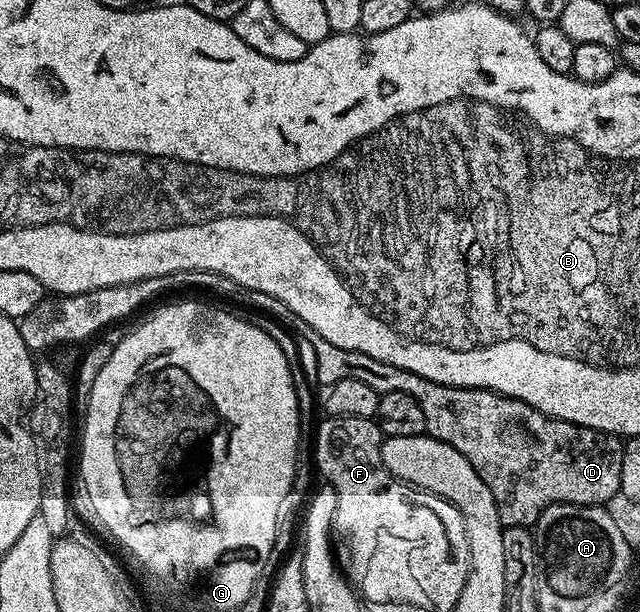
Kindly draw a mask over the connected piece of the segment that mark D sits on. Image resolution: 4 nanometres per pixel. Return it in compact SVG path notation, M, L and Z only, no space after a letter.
M185 270L184 272L172 272L168 276L156 276L155 278L148 278L146 280L140 280L139 282L133 282L127 286L109 286L108 288L100 288L99 290L93 290L92 292L84 292L83 294L64 294L61 296L46 296L43 297L40 304L36 304L36 308L32 308L32 312L28 312L28 316L17 319L18 331L20 336L24 340L24 344L32 352L39 352L38 350L50 350L53 346L58 346L61 342L82 342L85 338L93 339L94 333L97 330L102 330L105 326L110 326L113 322L118 322L121 318L126 318L129 314L137 312L141 306L149 304L153 298L158 298L161 294L166 294L169 290L211 290L218 298L227 298L230 302L239 302L242 306L255 306L256 309L262 310L258 312L265 312L269 317L276 319L277 322L281 322L282 327L289 330L294 335L295 339L304 341L310 345L310 350L314 353L314 370L312 366L312 374L316 379L318 377L317 385L325 388L336 384L336 380L360 380L363 384L368 384L368 388L372 388L379 396L392 392L393 390L399 390L400 392L408 392L408 396L416 396L416 400L420 404L420 408L424 408L424 420L426 421L426 434L431 438L440 440L444 444L448 444L452 448L456 448L456 452L460 452L460 456L464 456L464 460L468 460L468 464L472 464L472 468L476 468L476 476L480 476L480 480L484 480L484 484L488 484L488 488L492 492L492 500L496 500L496 508L498 509L498 515L502 521L503 527L507 526L524 526L527 528L533 527L534 523L538 521L538 517L545 511L546 507L556 504L557 502L567 502L568 504L576 504L577 506L601 506L605 507L610 498L616 496L616 494L622 488L622 452L624 449L624 442L621 437L613 434L605 434L602 430L589 430L583 426L574 426L570 422L561 422L559 418L550 418L544 412L540 412L536 408L532 408L528 404L524 404L520 400L515 398L509 398L503 394L493 394L491 390L477 390L476 388L456 388L455 386L445 386L444 384L436 384L432 380L424 380L420 376L416 376L412 372L407 370L401 370L396 368L392 364L384 364L384 360L375 360L372 356L364 356L364 352L352 352L348 348L336 348L336 344L332 344L328 340L324 340L324 336L320 336L315 332L308 324L304 324L304 320L300 320L300 316L296 316L287 308L284 304L280 304L280 300L276 300L276 296L268 296L268 292L256 292L252 288L244 288L240 284L236 284L236 280L228 280L228 276L220 276L220 272L204 272L203 270Z

